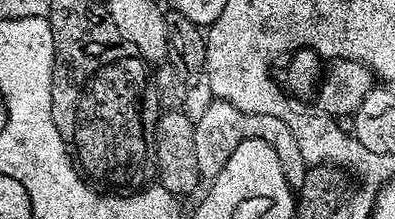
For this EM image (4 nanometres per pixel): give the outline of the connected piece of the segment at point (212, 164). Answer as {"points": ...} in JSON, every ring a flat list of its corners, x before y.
{"points":[[214,99,211,107,203,109,194,119,194,132,196,133,196,165,199,176,203,180,213,181,228,165,228,157,236,150,236,145,245,139,263,139,276,149,276,157,280,157,280,169,284,169,284,177,288,185,295,189,304,185,304,177,308,164,304,153,300,153,300,144,292,133,292,129,280,117,272,117,264,113,246,113,223,99]]}

